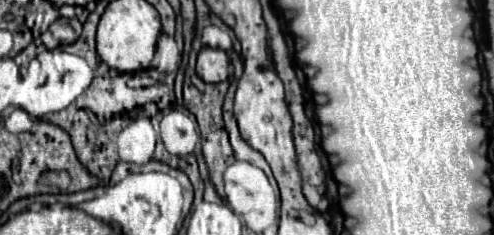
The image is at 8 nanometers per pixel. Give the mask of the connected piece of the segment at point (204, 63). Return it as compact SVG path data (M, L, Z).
M203 48L197 58L197 76L209 84L227 80L229 76L229 56L223 50Z

